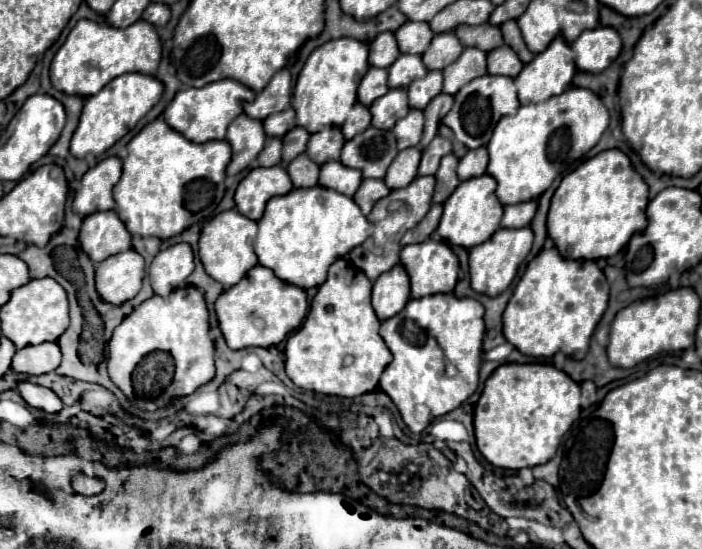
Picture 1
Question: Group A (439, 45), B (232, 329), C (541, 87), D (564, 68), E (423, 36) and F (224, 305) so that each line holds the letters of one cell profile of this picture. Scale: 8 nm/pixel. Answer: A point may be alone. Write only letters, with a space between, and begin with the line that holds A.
A
B F
C D
E

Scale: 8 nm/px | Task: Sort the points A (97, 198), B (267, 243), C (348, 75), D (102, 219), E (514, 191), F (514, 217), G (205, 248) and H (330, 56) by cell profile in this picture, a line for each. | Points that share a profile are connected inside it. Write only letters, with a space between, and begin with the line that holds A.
A
B
C H
D
E
F
G

